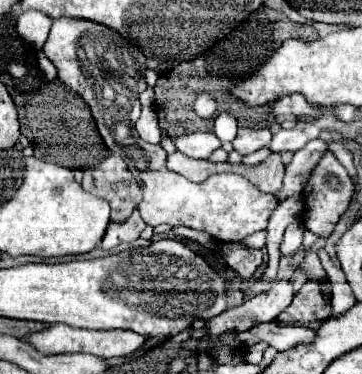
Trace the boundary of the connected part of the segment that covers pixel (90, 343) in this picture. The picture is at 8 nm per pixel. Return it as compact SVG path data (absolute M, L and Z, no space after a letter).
M53 324L41 332L35 332L29 338L29 344L35 346L43 354L63 354L63 352L87 352L95 354L99 358L111 358L111 356L127 356L133 354L141 344L145 342L145 336L131 332L131 330L81 330L71 328L67 324Z

